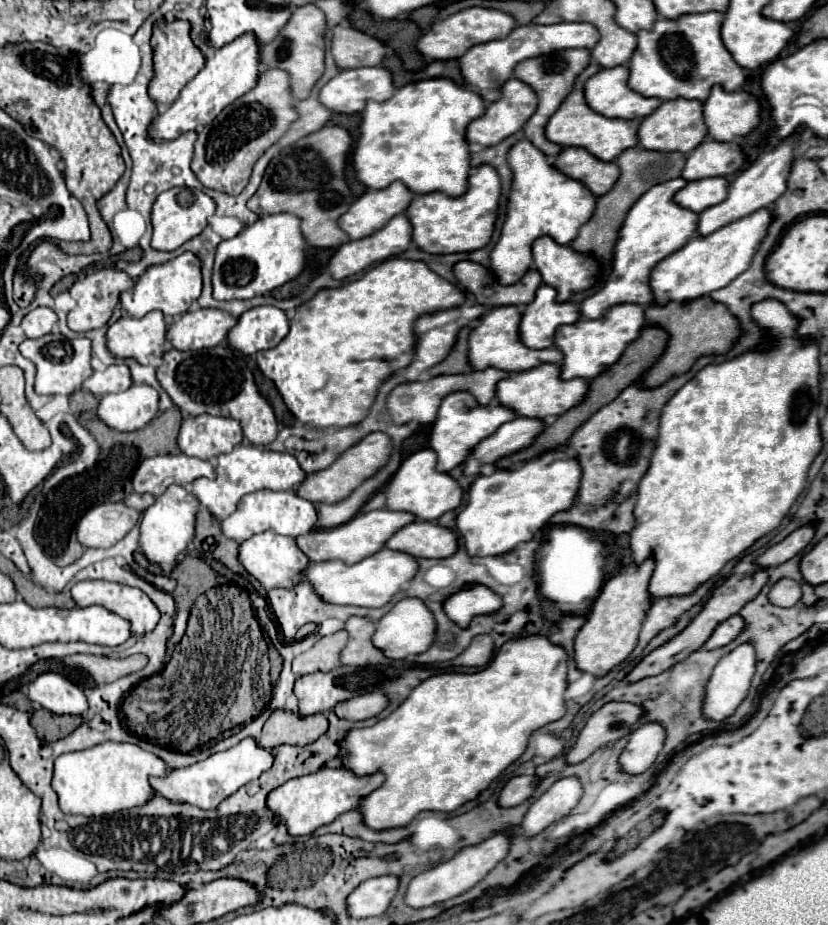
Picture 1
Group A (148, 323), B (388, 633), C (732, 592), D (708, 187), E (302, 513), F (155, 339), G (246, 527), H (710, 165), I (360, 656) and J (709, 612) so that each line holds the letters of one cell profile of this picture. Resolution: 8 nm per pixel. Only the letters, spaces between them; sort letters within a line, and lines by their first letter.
A F
B
C J
D
E G
H
I

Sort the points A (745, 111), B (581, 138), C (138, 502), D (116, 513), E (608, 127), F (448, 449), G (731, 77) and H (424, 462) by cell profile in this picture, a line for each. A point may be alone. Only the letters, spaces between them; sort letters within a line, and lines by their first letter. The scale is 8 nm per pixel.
A
B E
C
D
F
G
H

